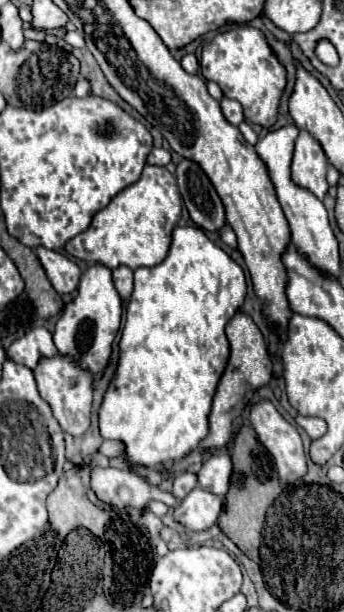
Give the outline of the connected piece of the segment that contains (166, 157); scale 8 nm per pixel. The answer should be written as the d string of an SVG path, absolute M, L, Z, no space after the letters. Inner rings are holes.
M154 149L150 155L148 155L148 163L150 165L168 165L170 163L170 153L166 149Z

